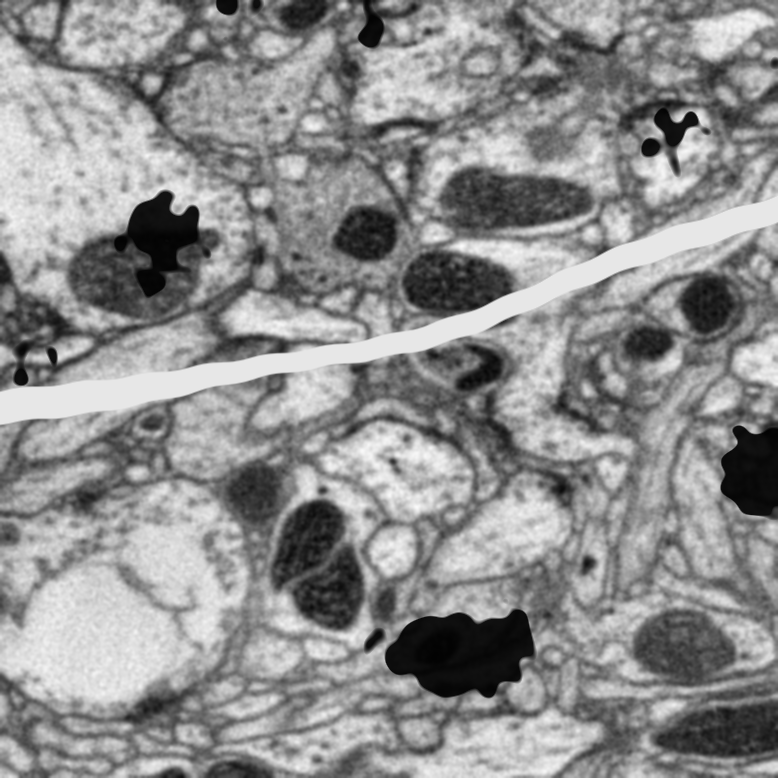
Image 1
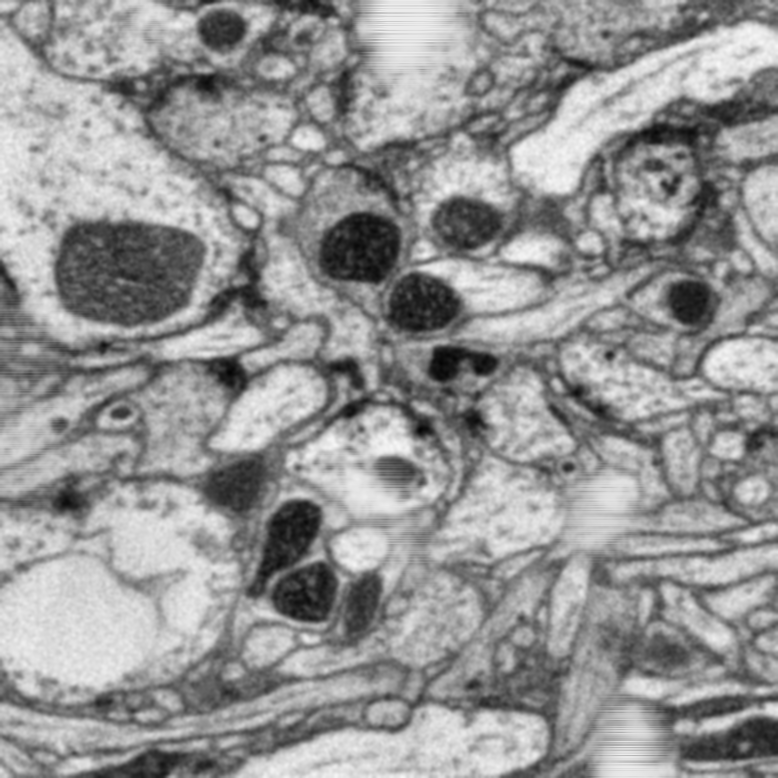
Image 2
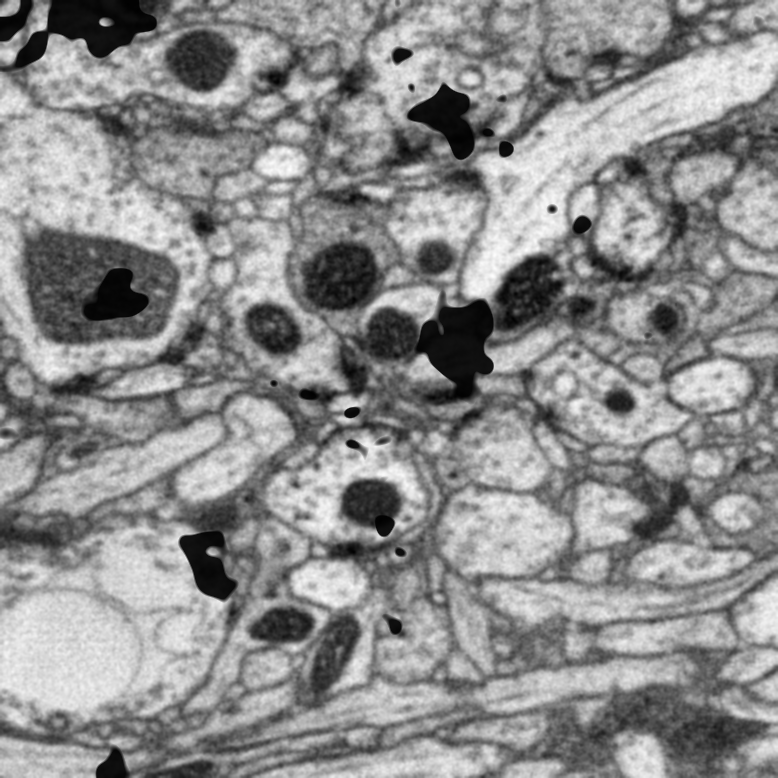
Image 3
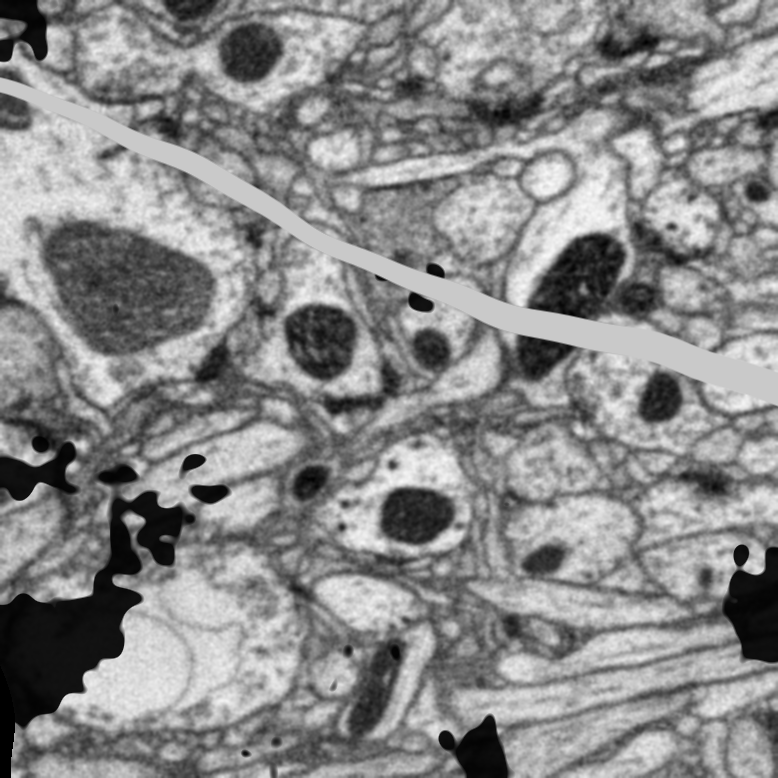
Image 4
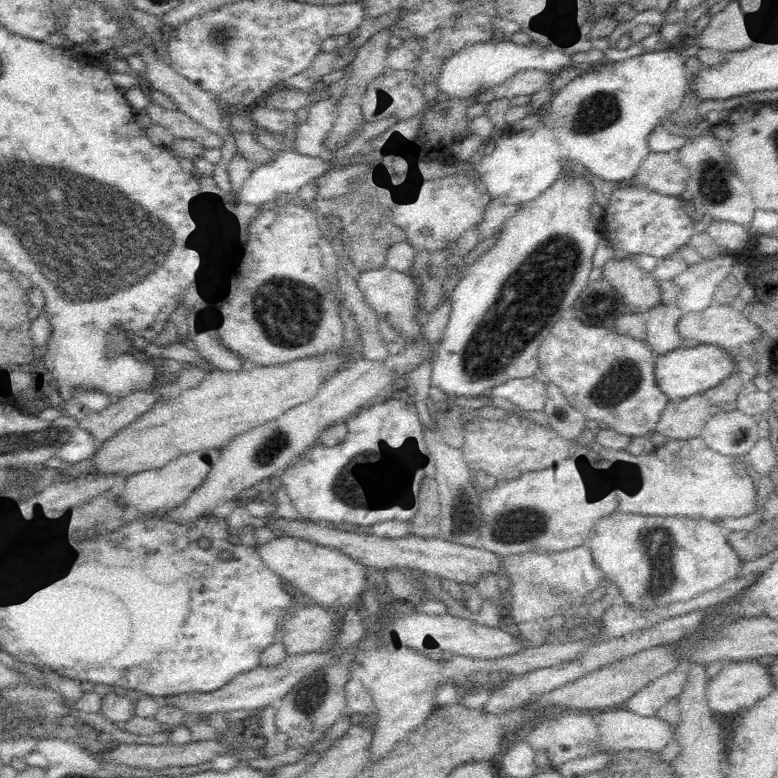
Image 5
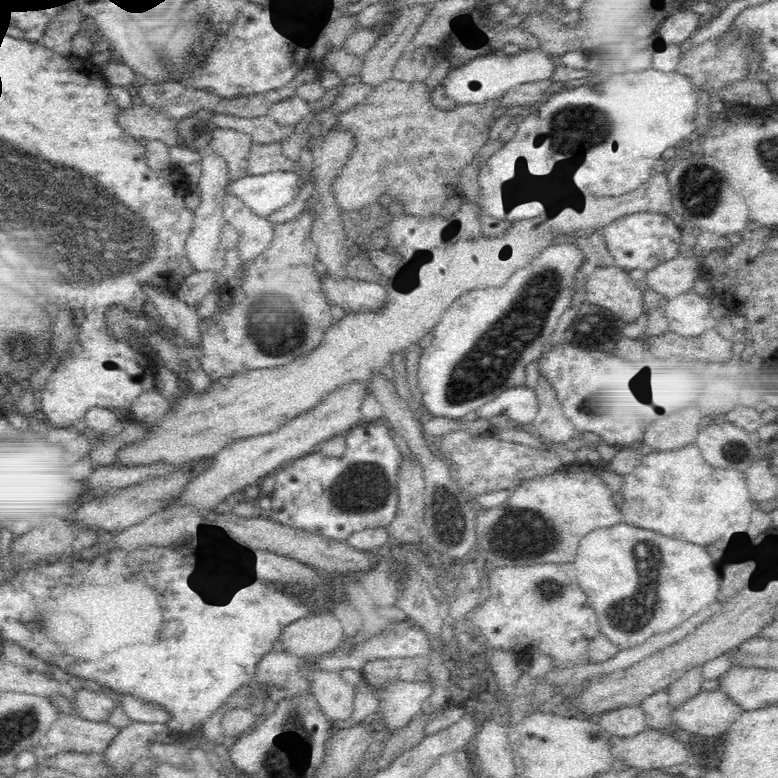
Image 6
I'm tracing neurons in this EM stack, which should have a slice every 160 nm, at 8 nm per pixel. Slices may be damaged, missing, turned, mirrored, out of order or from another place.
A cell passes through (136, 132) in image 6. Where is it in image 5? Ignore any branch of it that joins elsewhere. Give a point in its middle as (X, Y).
(182, 127)

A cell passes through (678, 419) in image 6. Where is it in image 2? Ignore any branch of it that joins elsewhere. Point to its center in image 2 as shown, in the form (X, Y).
(683, 457)

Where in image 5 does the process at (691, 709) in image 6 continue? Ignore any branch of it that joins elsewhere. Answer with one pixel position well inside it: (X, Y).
(736, 686)

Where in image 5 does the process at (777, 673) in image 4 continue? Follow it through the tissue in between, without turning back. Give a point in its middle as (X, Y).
(645, 703)

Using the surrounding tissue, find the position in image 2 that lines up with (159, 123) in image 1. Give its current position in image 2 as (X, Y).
(155, 130)

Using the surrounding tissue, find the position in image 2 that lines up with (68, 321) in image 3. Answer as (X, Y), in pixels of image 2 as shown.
(86, 292)

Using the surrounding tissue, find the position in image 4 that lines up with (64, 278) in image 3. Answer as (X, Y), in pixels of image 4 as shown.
(111, 294)

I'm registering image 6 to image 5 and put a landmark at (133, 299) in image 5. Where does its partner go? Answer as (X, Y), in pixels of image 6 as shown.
(128, 304)

